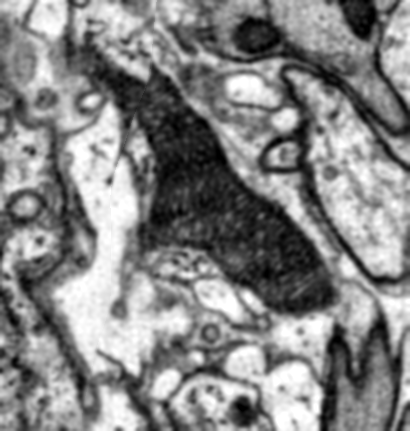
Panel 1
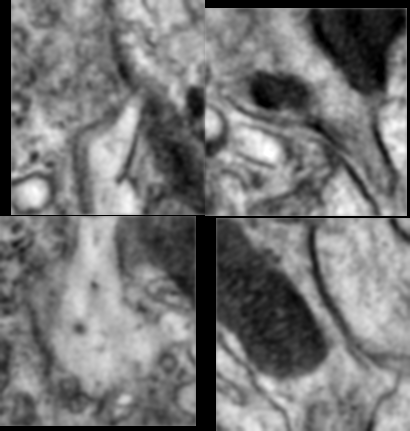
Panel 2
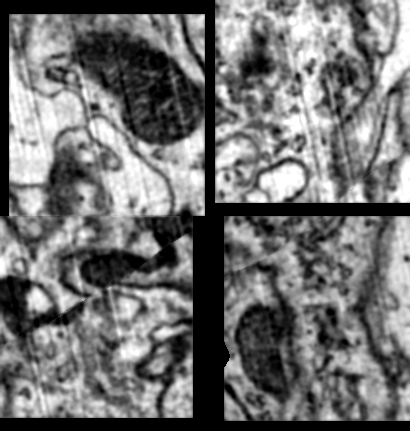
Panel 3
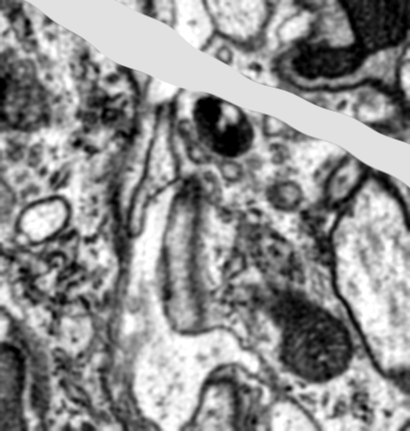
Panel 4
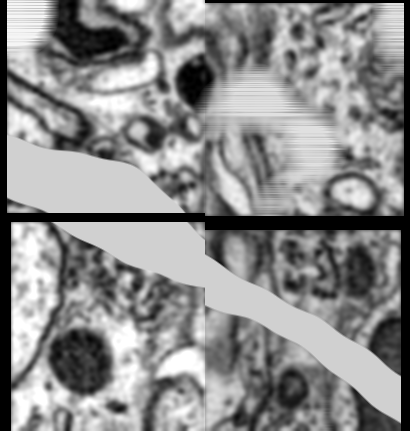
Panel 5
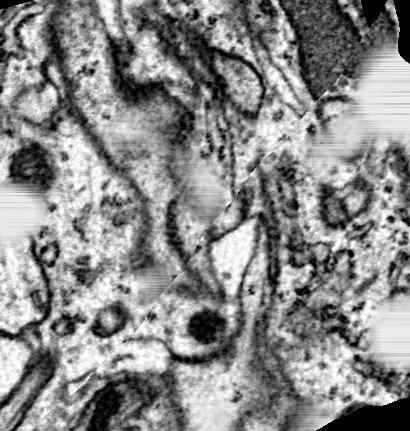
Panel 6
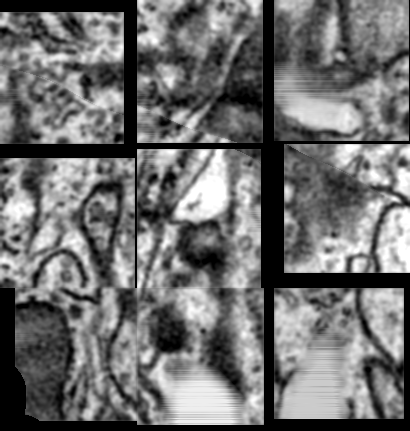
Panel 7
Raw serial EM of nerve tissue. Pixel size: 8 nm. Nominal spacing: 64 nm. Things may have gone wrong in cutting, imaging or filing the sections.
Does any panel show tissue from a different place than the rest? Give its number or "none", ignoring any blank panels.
none

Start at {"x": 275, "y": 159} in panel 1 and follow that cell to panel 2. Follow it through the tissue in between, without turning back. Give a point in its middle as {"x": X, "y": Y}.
{"x": 285, "y": 210}

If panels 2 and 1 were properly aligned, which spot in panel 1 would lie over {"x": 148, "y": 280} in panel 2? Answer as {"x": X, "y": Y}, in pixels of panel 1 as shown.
{"x": 178, "y": 253}

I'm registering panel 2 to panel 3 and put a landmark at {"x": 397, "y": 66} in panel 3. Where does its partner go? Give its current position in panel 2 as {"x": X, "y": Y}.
{"x": 153, "y": 87}

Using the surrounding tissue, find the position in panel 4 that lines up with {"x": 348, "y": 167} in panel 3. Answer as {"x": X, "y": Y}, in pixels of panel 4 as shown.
{"x": 112, "y": 197}

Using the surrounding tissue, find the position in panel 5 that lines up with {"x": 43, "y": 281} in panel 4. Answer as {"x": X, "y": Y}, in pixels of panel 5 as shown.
{"x": 356, "y": 263}

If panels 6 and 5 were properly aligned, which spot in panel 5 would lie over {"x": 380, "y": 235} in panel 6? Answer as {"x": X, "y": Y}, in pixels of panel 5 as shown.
{"x": 368, "y": 149}

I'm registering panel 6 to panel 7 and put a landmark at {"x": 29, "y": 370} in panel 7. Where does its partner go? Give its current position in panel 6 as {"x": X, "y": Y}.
{"x": 329, "y": 41}

